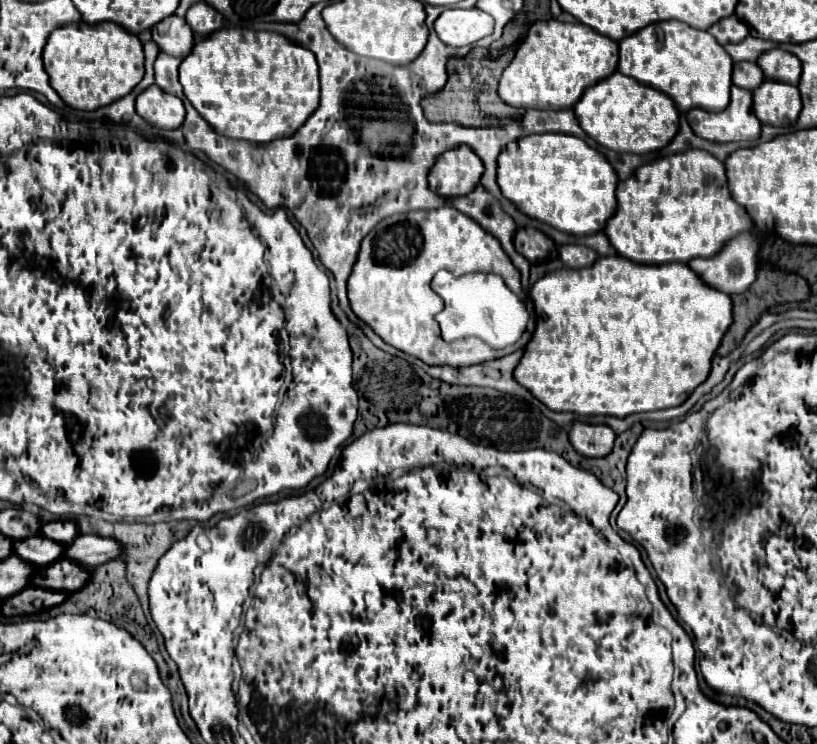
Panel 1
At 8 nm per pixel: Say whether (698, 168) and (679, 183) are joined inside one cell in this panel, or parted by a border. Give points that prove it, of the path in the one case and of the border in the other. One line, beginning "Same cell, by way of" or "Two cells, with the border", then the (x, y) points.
Same cell, by way of (694, 183)

